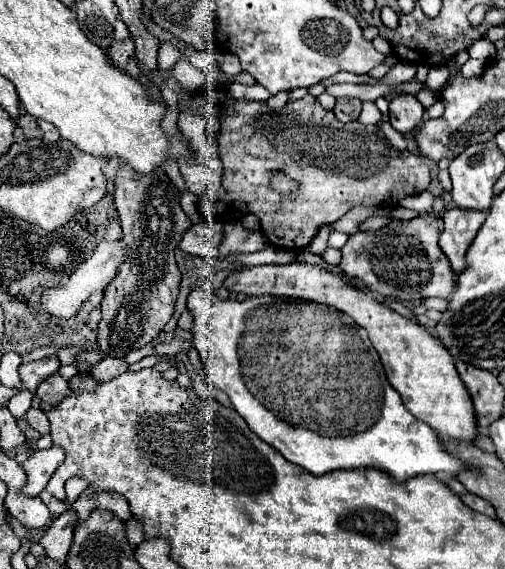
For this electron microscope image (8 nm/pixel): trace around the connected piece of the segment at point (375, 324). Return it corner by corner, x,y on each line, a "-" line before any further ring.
301,262
283,264
283,266
267,264
267,266
243,268
239,272
231,272
223,280
223,286
229,292
245,296
245,298
265,296
265,294
291,296
291,298
303,298
303,300
329,304
349,314
359,326
367,330
371,344
379,352
389,384
401,394
405,408
415,418
429,424
435,432
457,442
473,442
477,438
477,420
473,418
473,400
469,398
465,384
461,382
457,374
455,362
447,354
443,344
417,322
403,318
401,314
379,304
369,292
361,292
355,286
351,286
347,280
331,272
325,272
317,266
309,266

